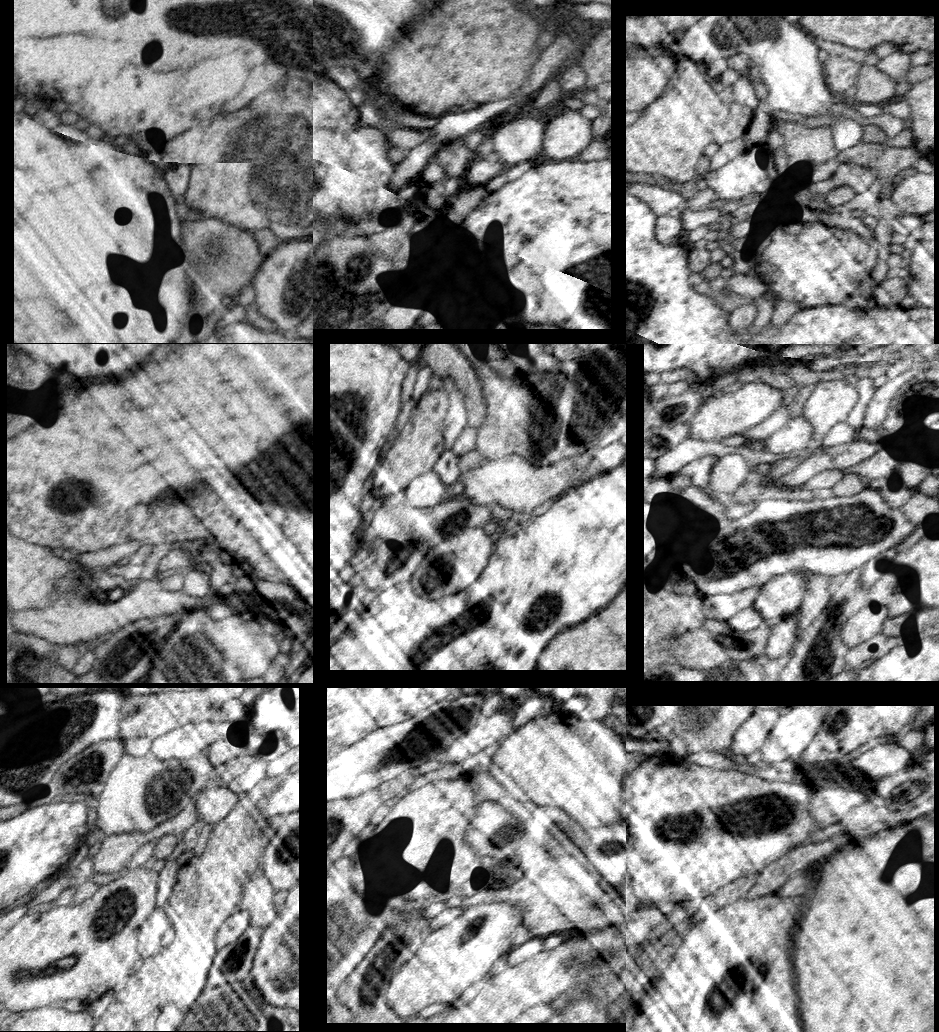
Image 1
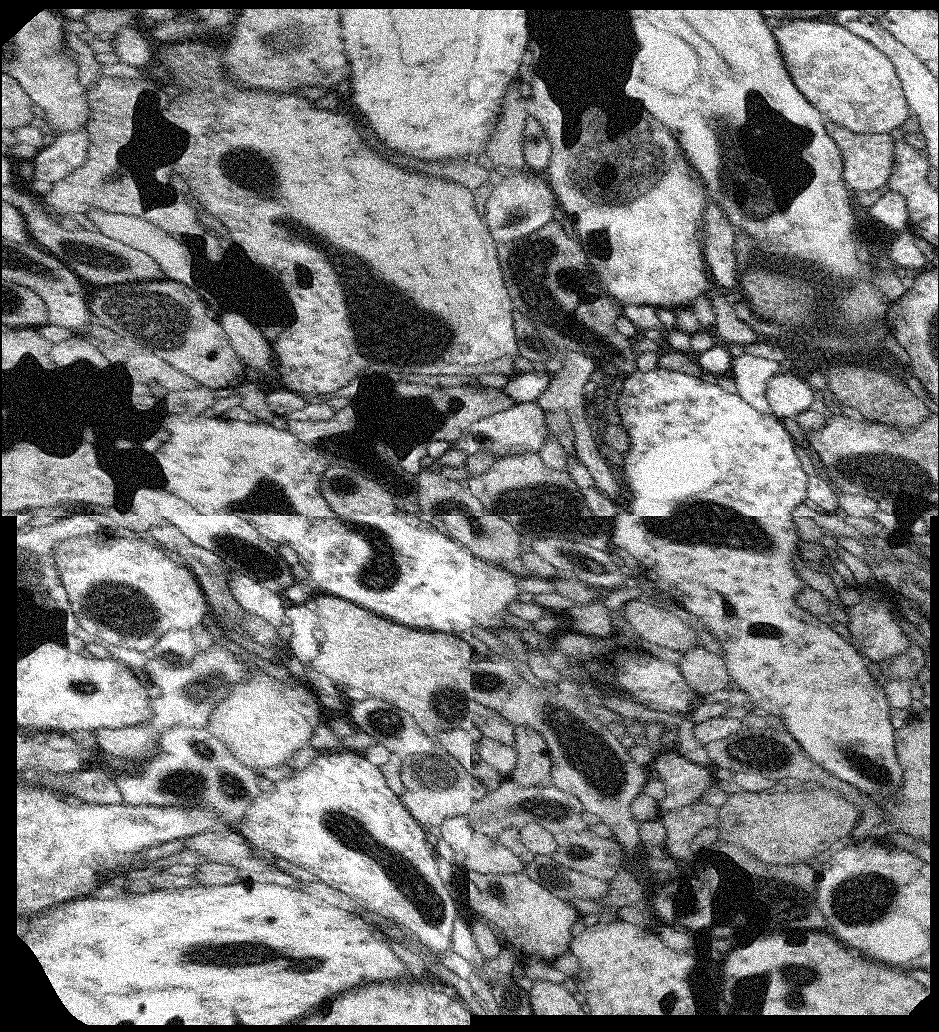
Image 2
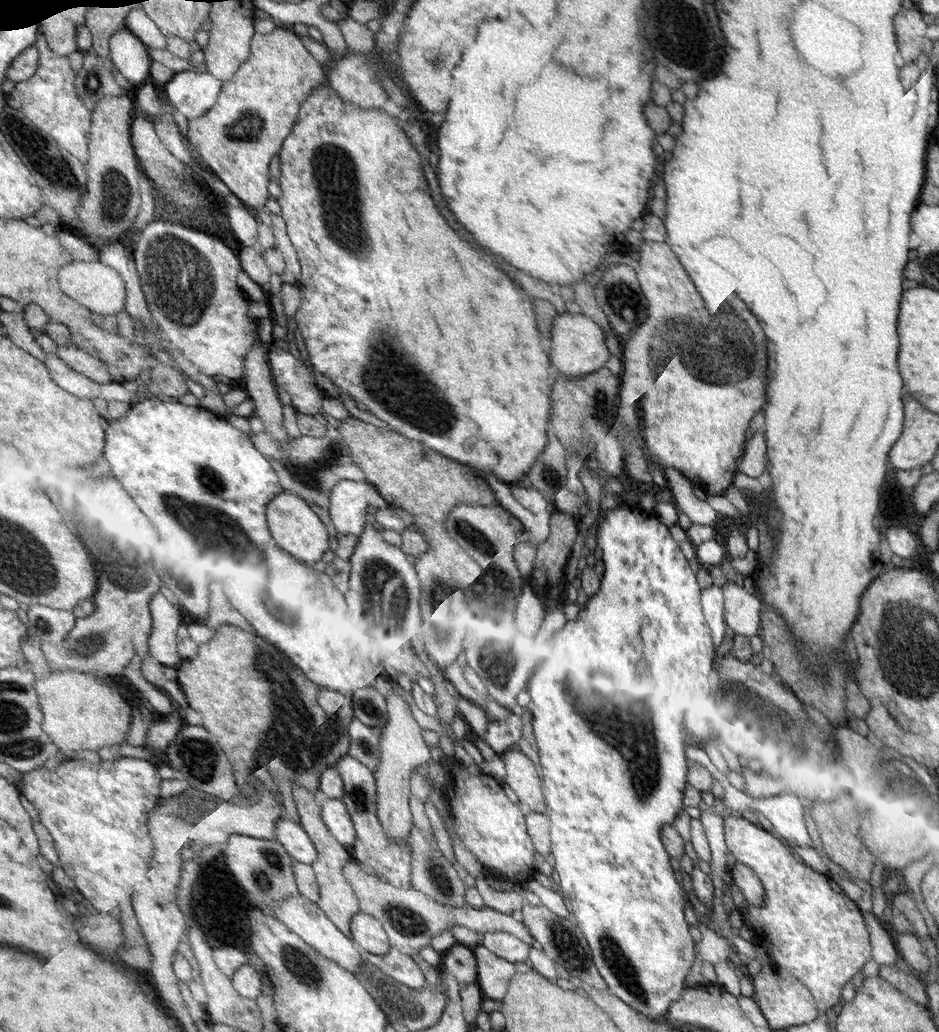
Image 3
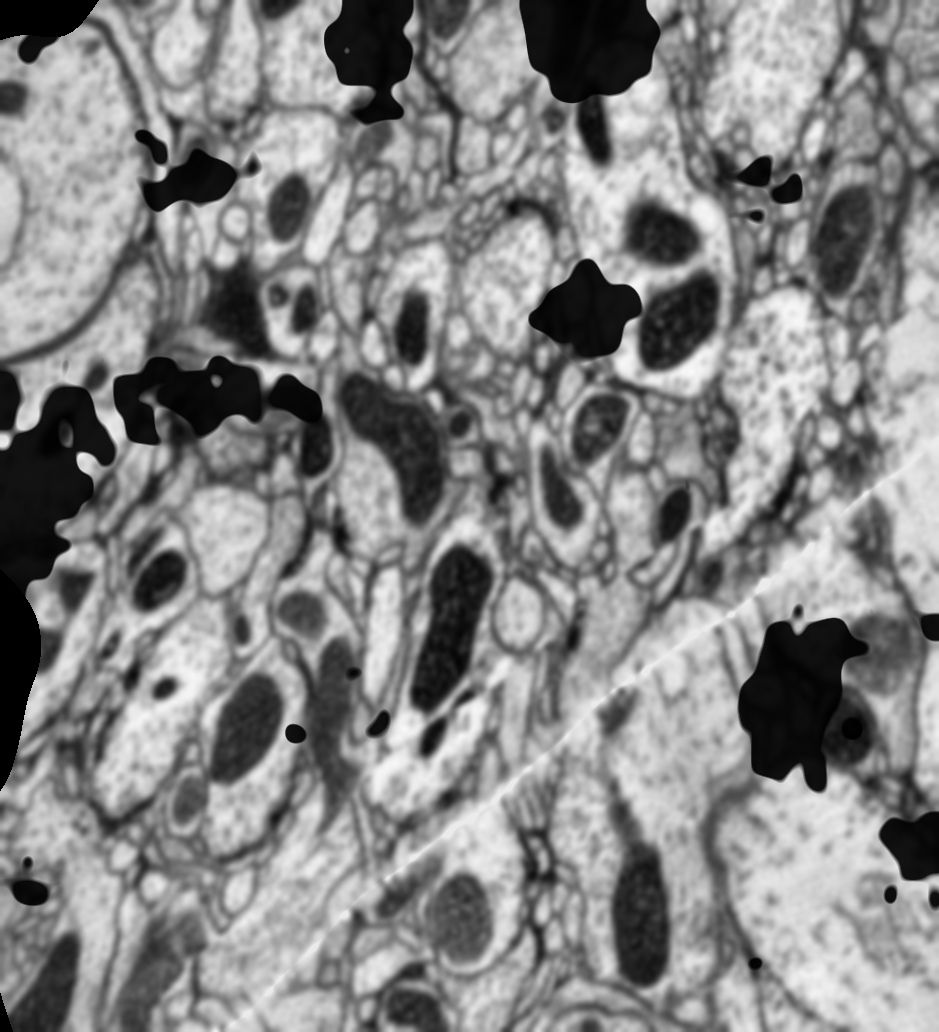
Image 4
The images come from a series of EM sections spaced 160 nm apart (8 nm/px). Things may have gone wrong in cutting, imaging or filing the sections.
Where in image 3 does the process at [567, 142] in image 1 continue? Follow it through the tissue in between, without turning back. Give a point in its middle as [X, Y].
[741, 615]

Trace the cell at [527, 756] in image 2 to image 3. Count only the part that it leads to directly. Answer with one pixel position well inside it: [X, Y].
[403, 747]

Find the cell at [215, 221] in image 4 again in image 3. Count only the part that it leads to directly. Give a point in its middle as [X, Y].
[228, 1007]

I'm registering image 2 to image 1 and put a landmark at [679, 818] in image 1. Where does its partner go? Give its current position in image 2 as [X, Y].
[342, 806]

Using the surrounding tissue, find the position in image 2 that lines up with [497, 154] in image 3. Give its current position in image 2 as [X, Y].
[408, 83]

